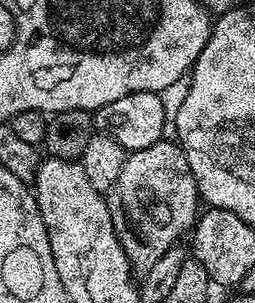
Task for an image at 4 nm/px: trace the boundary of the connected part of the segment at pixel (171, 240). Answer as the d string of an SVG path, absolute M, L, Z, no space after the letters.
M168 138L154 142L154 146L146 146L146 150L127 153L122 174L118 174L118 182L114 182L106 199L114 230L118 234L118 242L122 244L122 250L136 274L148 272L150 266L154 266L154 262L162 258L162 254L178 244L178 238L183 232L184 235L191 233L198 219L196 204L201 203L190 162L186 162L186 154L180 149L179 143Z

